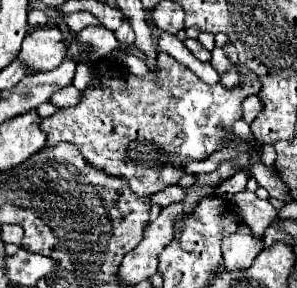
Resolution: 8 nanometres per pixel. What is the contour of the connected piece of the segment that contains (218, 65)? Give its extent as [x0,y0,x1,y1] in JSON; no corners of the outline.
[210,47,238,75]

